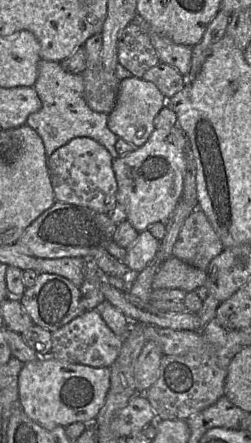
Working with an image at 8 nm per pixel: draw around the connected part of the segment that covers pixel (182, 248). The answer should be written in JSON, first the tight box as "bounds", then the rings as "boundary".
{"bounds":[173,209,224,271],"boundary":[[[201,209],[184,222],[174,244],[173,256],[207,271],[210,262],[224,249],[221,240]]]}

